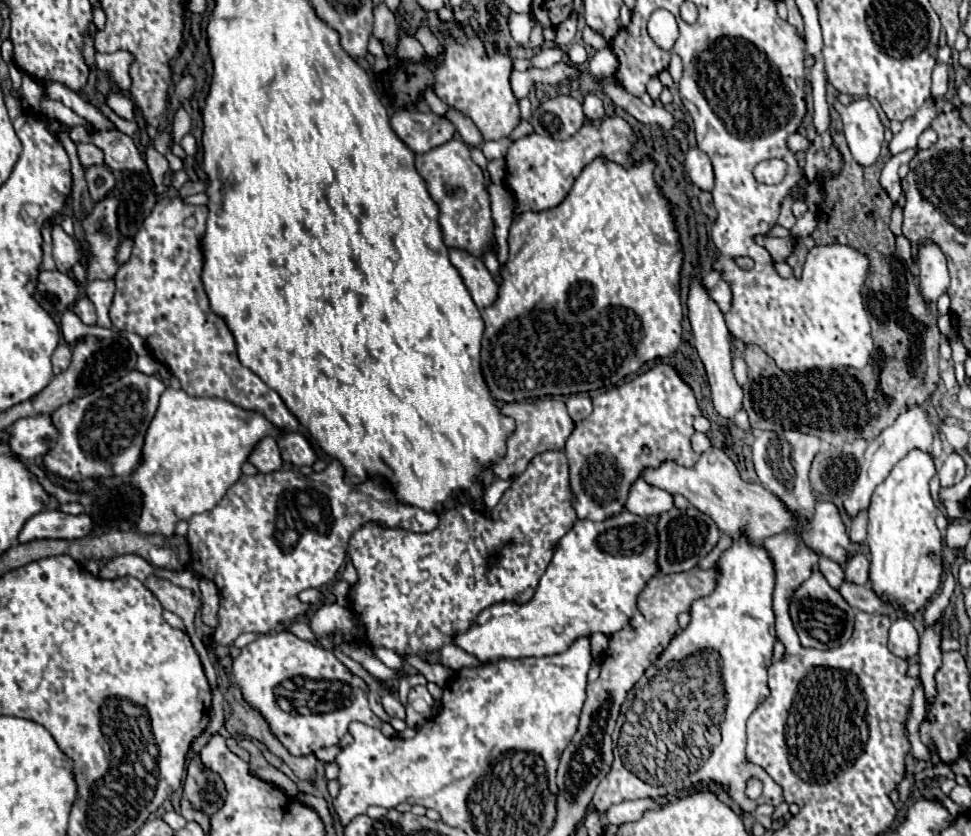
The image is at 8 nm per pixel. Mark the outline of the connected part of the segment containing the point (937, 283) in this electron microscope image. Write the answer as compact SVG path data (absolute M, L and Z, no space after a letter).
M926 241L918 251L918 267L920 267L920 295L926 303L938 301L940 295L946 293L950 285L946 259L942 251Z

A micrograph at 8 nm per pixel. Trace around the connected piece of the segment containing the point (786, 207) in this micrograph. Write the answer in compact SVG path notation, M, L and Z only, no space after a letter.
M786 197L786 201L782 203L782 209L780 209L780 219L778 219L778 225L786 227L786 229L790 229L790 227L796 223L796 217L790 213L790 207L792 207L792 203L794 203L794 201L796 201L796 199Z

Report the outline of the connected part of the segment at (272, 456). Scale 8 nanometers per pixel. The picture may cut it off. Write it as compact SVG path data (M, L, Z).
M264 437L262 441L258 441L258 445L252 449L248 461L260 473L272 473L272 471L280 469L282 459L280 459L280 451L278 451L276 439L274 437Z

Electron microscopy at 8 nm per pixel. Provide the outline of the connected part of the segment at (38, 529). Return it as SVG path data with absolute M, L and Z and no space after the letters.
M40 511L26 521L22 527L18 541L28 543L36 537L50 537L50 539L82 539L94 527L94 521L88 513L82 515L68 515L62 511Z

